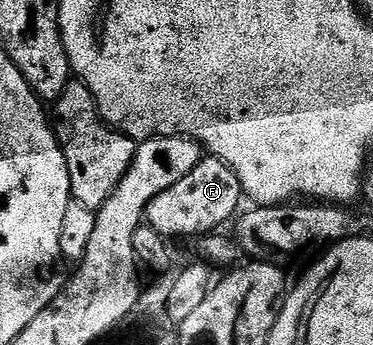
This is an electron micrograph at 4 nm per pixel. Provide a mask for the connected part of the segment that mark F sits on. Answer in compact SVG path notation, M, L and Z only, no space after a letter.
M204 157L193 169L193 173L181 177L177 185L165 189L165 193L157 193L157 197L147 203L145 223L167 241L191 241L200 235L210 235L226 228L223 226L227 222L228 226L236 218L240 210L239 202L244 202L244 199L241 181L237 181L233 169L229 169L229 165L217 158Z

